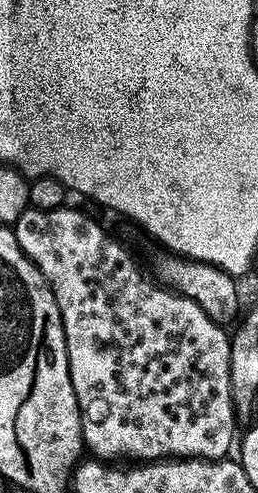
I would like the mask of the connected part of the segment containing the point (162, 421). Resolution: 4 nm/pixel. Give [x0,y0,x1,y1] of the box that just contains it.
[16,207,240,463]

